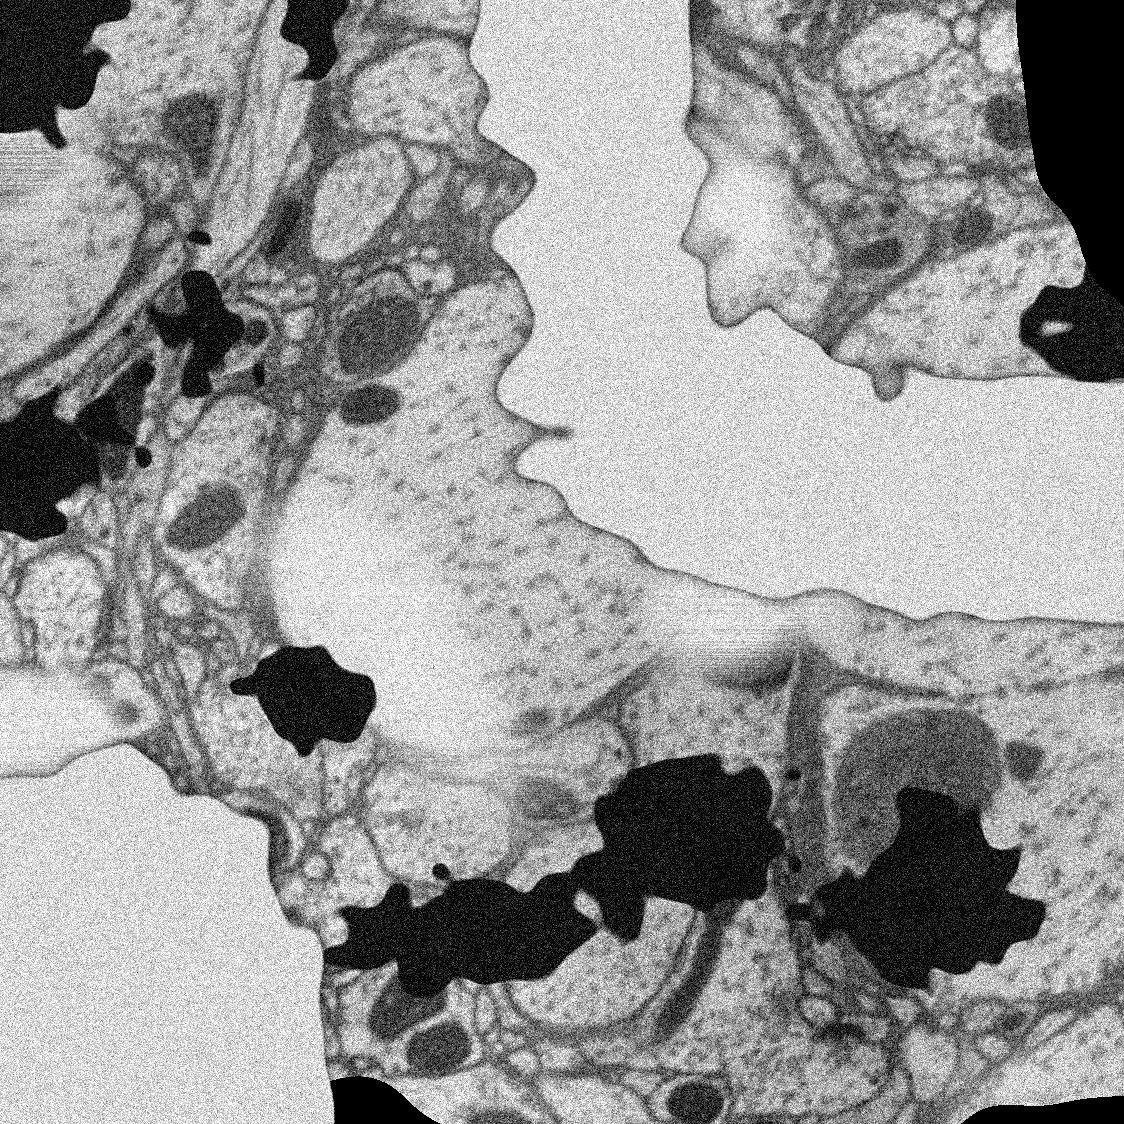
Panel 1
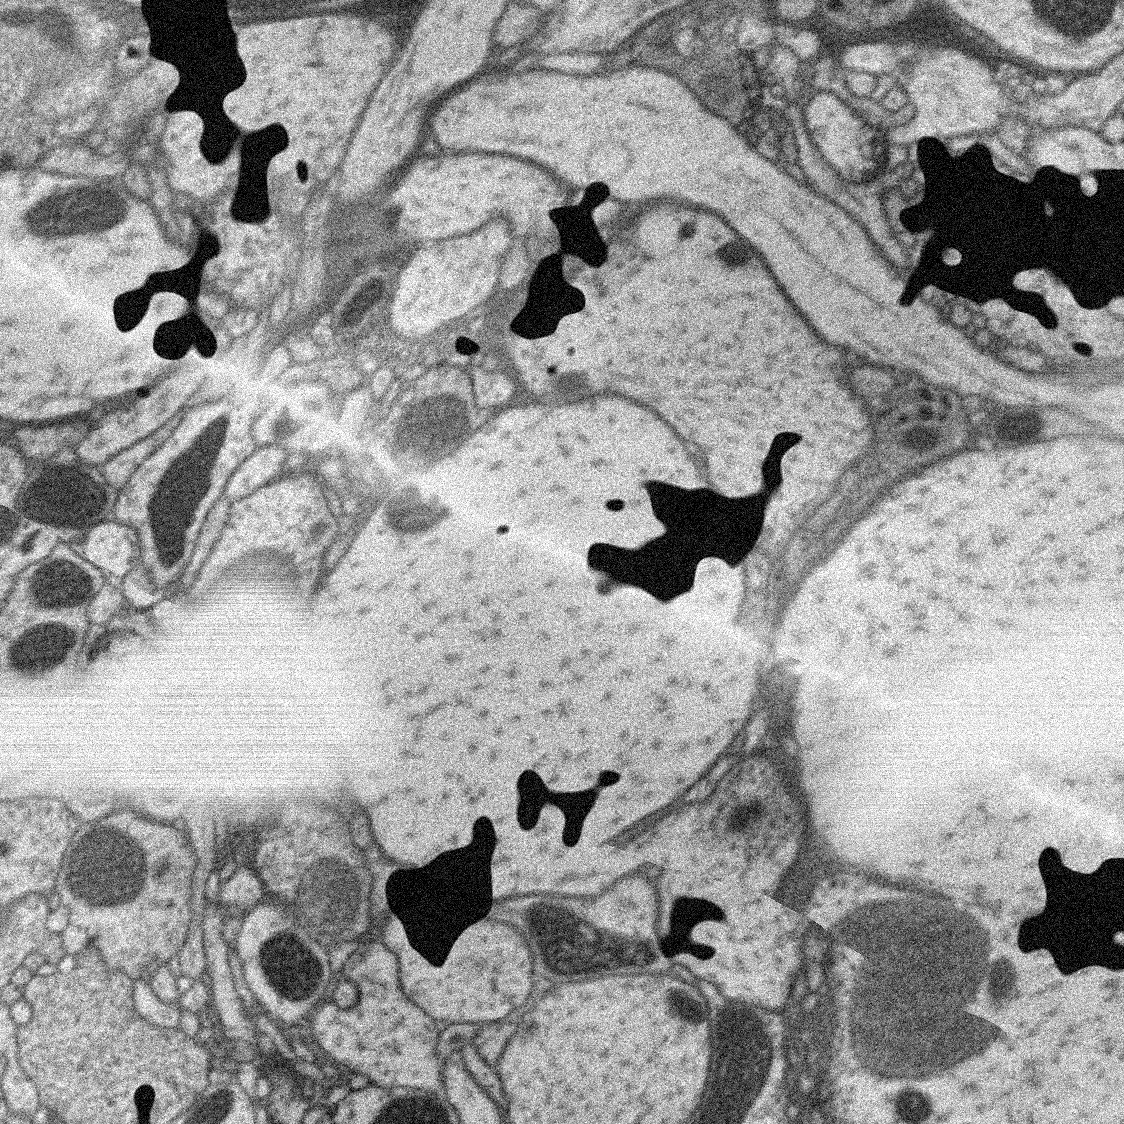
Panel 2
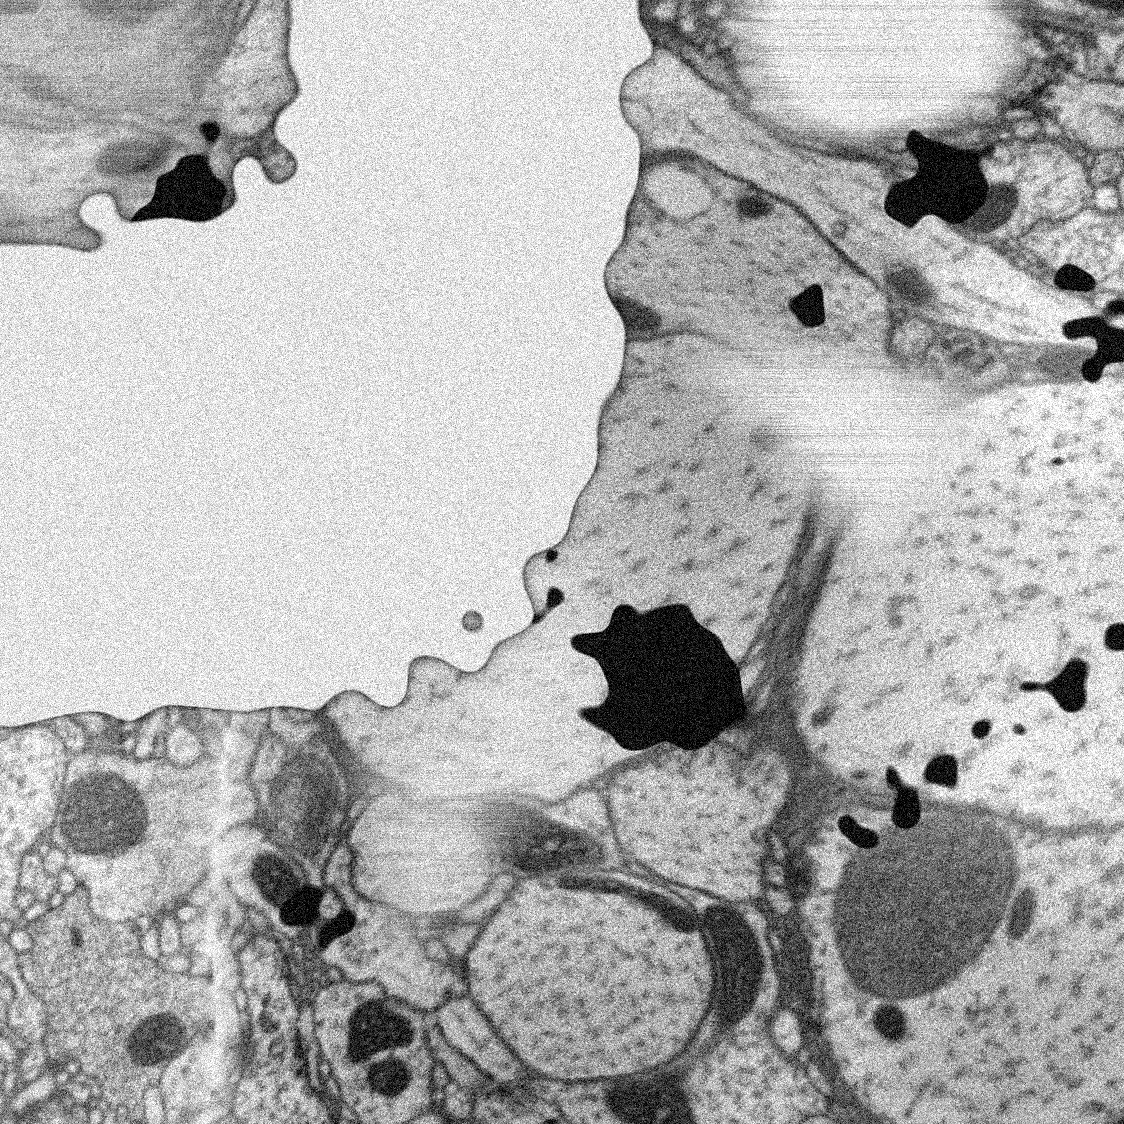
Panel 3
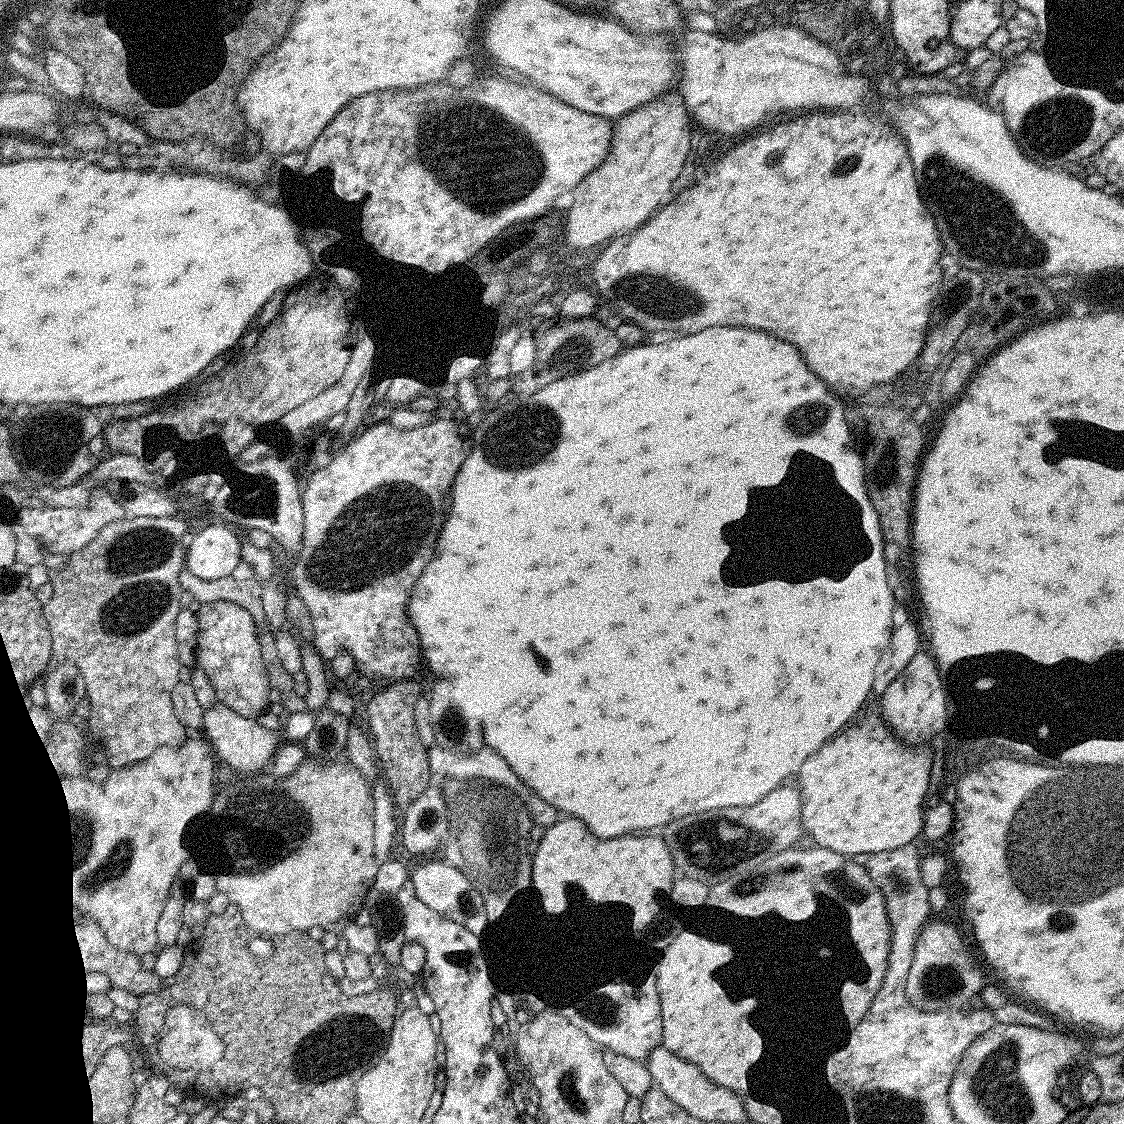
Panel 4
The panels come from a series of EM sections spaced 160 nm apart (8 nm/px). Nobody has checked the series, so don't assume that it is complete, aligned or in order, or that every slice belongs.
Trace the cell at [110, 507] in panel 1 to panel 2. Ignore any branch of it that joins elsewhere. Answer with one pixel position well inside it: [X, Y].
[170, 616]

